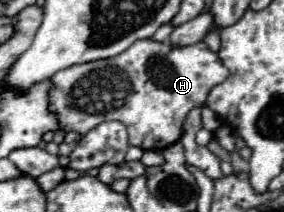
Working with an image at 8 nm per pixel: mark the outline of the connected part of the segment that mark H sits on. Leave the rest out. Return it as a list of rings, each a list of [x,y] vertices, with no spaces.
[[[136,40],[124,54],[56,72],[48,92],[48,110],[58,118],[64,132],[86,134],[106,120],[118,120],[126,126],[132,146],[164,150],[180,140],[186,114],[202,106],[208,92],[226,78],[228,70],[204,42],[172,46],[168,42]]]

